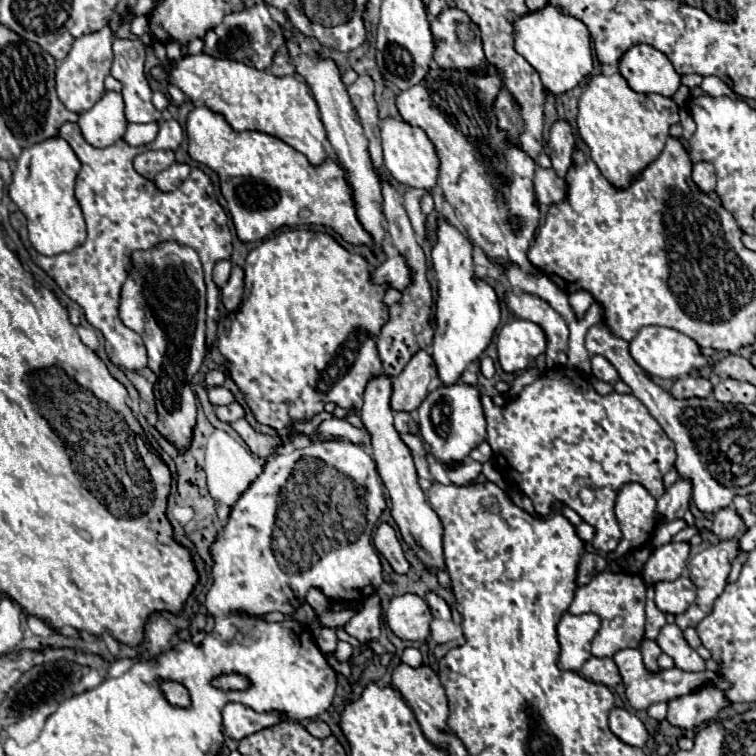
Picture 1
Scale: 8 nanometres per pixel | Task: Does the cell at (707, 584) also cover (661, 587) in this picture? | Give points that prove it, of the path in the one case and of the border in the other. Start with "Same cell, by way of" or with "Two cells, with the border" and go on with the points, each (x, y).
Two cells, with the border (676, 615), (685, 612), (696, 599), (696, 585), (690, 580), (686, 572)

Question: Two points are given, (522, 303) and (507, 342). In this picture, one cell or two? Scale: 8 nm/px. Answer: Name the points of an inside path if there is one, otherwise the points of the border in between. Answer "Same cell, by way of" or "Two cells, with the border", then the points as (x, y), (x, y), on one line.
Two cells, with the border (514, 317), (522, 320), (529, 320), (530, 322), (534, 322), (534, 324), (538, 324), (538, 326), (542, 328), (544, 334), (546, 335), (545, 353)

